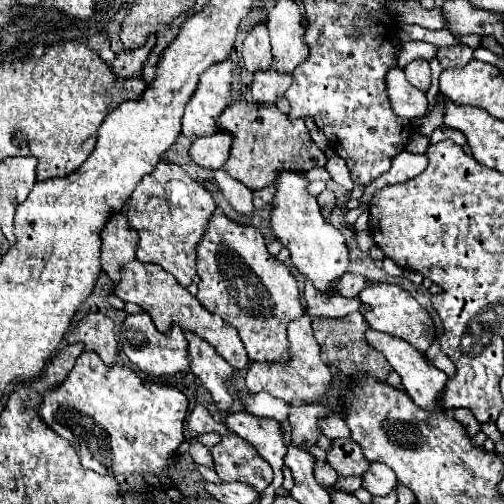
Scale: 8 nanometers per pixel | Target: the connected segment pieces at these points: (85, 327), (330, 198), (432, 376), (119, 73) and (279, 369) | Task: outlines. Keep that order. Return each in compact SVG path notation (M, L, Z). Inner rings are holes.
M87 314L75 330L67 336L69 344L83 342L85 350L95 352L107 366L117 364L119 342L115 338L115 324L109 316L103 314Z
M325 188L325 190L317 196L317 202L319 202L319 206L321 206L321 214L323 214L325 218L329 218L329 216L331 216L331 210L335 208L335 194L333 194L333 190L331 190L331 188Z
M369 330L367 332L367 342L371 342L371 346L375 346L377 350L381 350L385 354L385 358L389 360L389 364L393 366L393 370L401 376L403 380L403 386L405 386L405 392L413 398L413 402L427 410L427 412L435 412L435 414L447 414L447 408L441 406L441 394L445 390L445 384L447 384L447 374L441 372L439 368L435 368L433 364L429 364L425 360L425 356L421 356L409 342L403 342L401 338L395 338L391 334L383 334L383 332L375 332L375 330Z
M151 34L151 38L147 38L145 46L141 46L139 50L131 50L131 52L121 52L111 70L113 74L119 78L119 80L127 80L127 78L141 78L141 70L147 62L147 58L151 56L151 50L155 48L157 44L157 36Z
M307 314L293 320L287 326L287 338L291 342L291 354L293 354L291 362L287 362L287 364L275 364L275 362L271 362L271 364L267 364L267 362L255 364L253 362L247 368L247 376L245 376L247 390L253 392L253 394L269 392L275 398L285 400L287 404L321 400L327 394L329 386L331 386L331 372L329 372L327 364L319 356L319 344L315 342L315 336L313 336L313 330L311 330L311 320L309 320Z

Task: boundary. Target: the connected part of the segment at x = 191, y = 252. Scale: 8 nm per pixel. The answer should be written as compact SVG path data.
M161 160L151 174L143 176L129 198L127 220L139 232L137 258L145 264L161 266L187 288L195 276L197 242L203 238L213 212L215 202L211 194L181 166Z

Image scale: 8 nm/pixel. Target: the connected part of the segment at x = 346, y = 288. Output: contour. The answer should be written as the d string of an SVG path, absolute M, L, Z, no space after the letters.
M347 272L347 274L343 274L343 282L339 282L339 294L347 296L347 298L355 298L355 296L359 296L359 292L361 292L365 286L369 286L369 284L371 284L369 278L365 278L365 276L361 276L361 274L351 274L351 272Z

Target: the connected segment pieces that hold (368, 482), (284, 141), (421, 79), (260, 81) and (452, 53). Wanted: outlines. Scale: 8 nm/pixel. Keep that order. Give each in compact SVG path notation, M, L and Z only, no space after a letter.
M371 464L371 468L363 474L363 488L373 496L387 496L397 484L397 476L389 466Z
M237 98L227 106L225 114L221 114L219 128L235 136L225 170L251 190L275 184L281 172L303 172L315 166L325 166L327 162L323 150L319 150L311 140L303 118L293 122L287 114L281 114L277 106L257 106L255 102Z
M415 60L415 62L407 64L405 76L413 86L417 86L423 92L427 92L431 86L431 68L429 68L429 62L425 62L425 60Z
M265 70L255 74L251 94L253 100L259 104L275 104L279 98L285 96L289 86L291 78L287 78L287 74L275 74L275 70Z
M455 46L455 48L441 48L437 52L437 60L443 68L461 68L471 62L471 48L469 46Z

